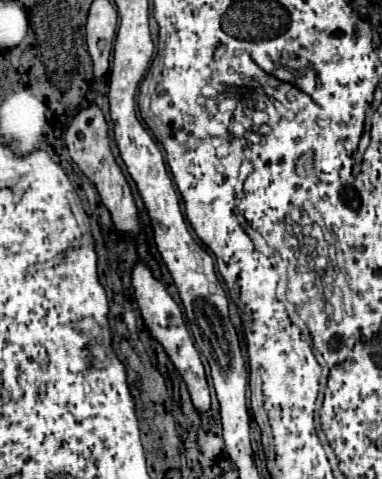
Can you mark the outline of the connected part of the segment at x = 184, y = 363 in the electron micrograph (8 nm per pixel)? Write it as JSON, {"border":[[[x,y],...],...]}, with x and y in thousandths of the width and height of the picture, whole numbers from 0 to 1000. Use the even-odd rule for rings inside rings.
{"border":[[[361,543],[346,562],[343,587],[351,601],[351,618],[356,618],[356,635],[366,643],[366,660],[377,668],[377,681],[387,689],[387,697],[424,718],[424,727],[435,731],[440,747],[450,752],[450,760],[461,764],[461,772],[471,777],[471,785],[482,789],[492,818],[503,827],[503,843],[513,856],[550,856],[550,810],[545,793],[539,793],[539,777],[524,752],[518,731],[508,727],[508,710],[492,697],[492,685],[482,676],[476,651],[466,643],[466,635],[455,630],[455,622],[440,614],[435,595],[424,587],[403,580],[387,553],[377,543]]]}

